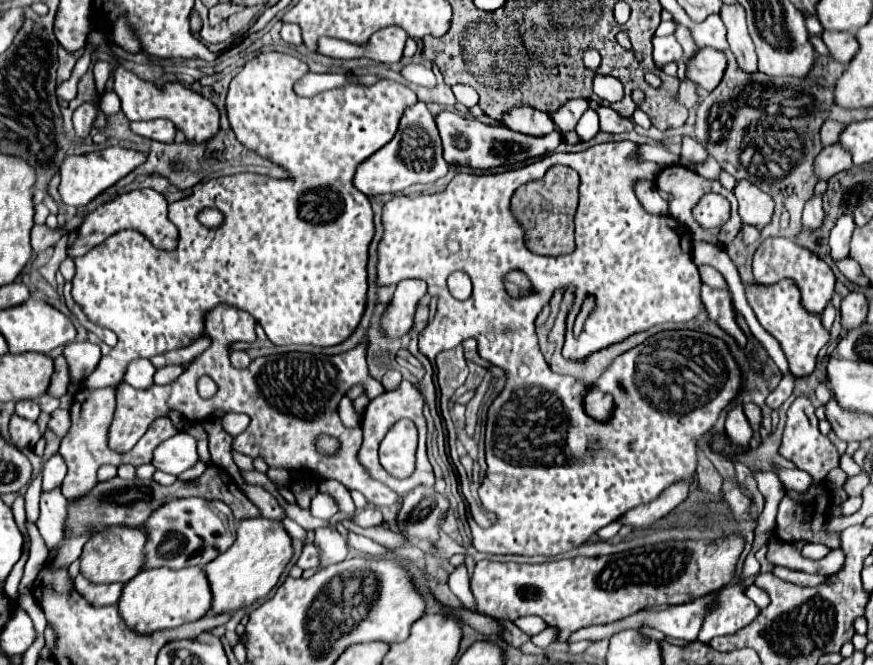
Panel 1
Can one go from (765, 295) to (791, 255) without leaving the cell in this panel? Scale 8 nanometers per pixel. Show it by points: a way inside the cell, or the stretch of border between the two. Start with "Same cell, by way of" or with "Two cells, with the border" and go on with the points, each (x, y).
Two cells, with the border (754, 281), (760, 285), (771, 285), (780, 279), (790, 278), (800, 288), (803, 306), (812, 313), (821, 313)

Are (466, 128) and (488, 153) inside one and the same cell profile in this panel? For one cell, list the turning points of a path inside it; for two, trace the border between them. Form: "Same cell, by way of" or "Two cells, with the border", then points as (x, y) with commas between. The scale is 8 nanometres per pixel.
Same cell, by way of (477, 141)

